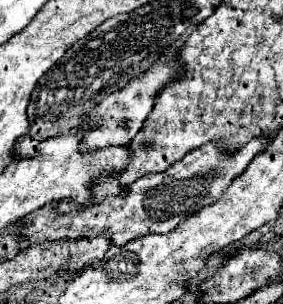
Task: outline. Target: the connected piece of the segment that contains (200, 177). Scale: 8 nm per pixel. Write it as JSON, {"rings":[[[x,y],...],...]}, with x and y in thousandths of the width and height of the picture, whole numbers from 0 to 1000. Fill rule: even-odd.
{"rings":[[[894,461],[837,507],[788,507],[760,474],[724,474],[668,500],[647,526],[618,533],[569,572],[519,572],[456,612],[456,632],[420,645],[378,645],[357,671],[293,684],[279,697],[208,704],[201,678],[152,678],[117,704],[74,717],[74,776],[102,803],[145,803],[159,789],[265,789],[343,783],[385,770],[399,809],[442,809],[449,796],[512,770],[583,770],[625,750],[654,717],[696,704],[717,678],[767,664],[767,651],[809,618],[809,605],[866,559],[866,546],[922,500],[936,461]]]}

